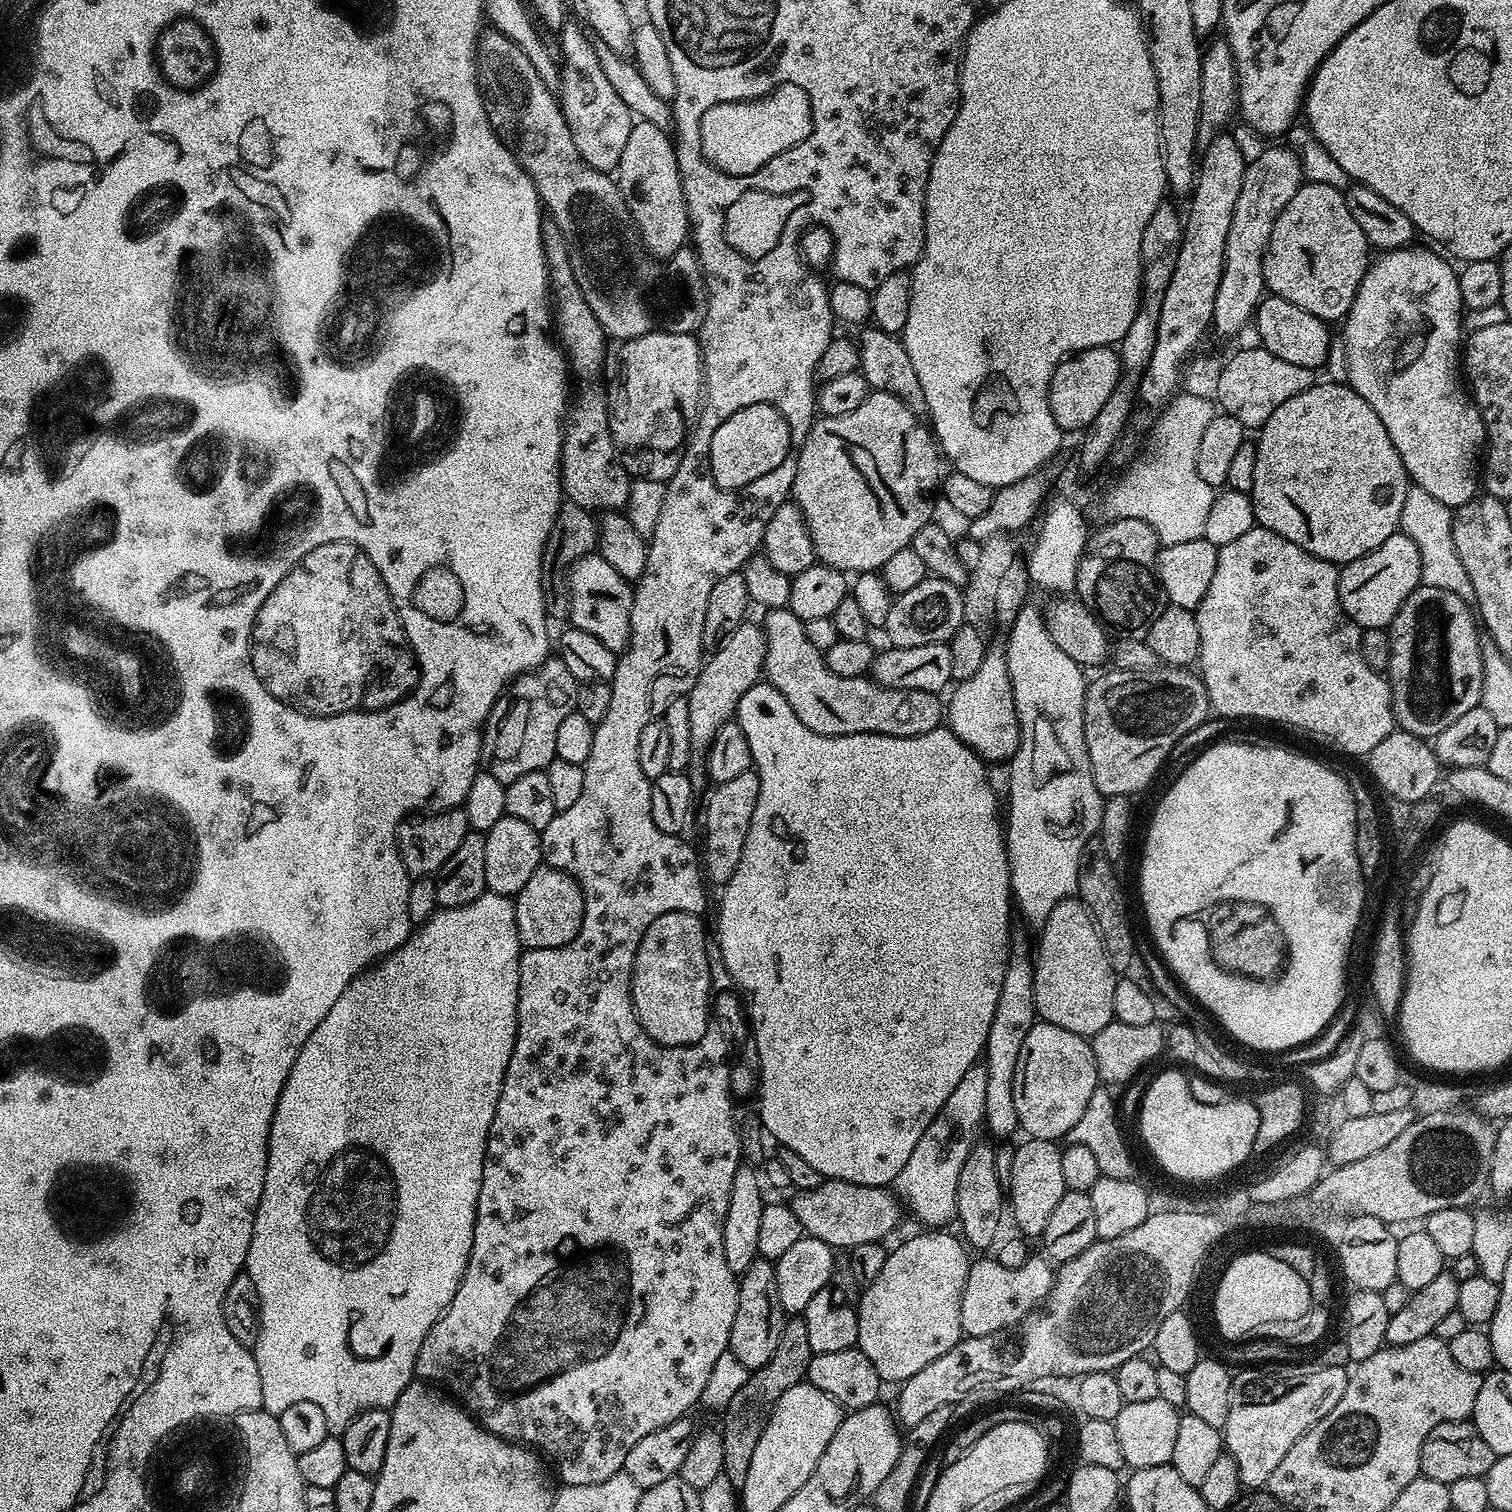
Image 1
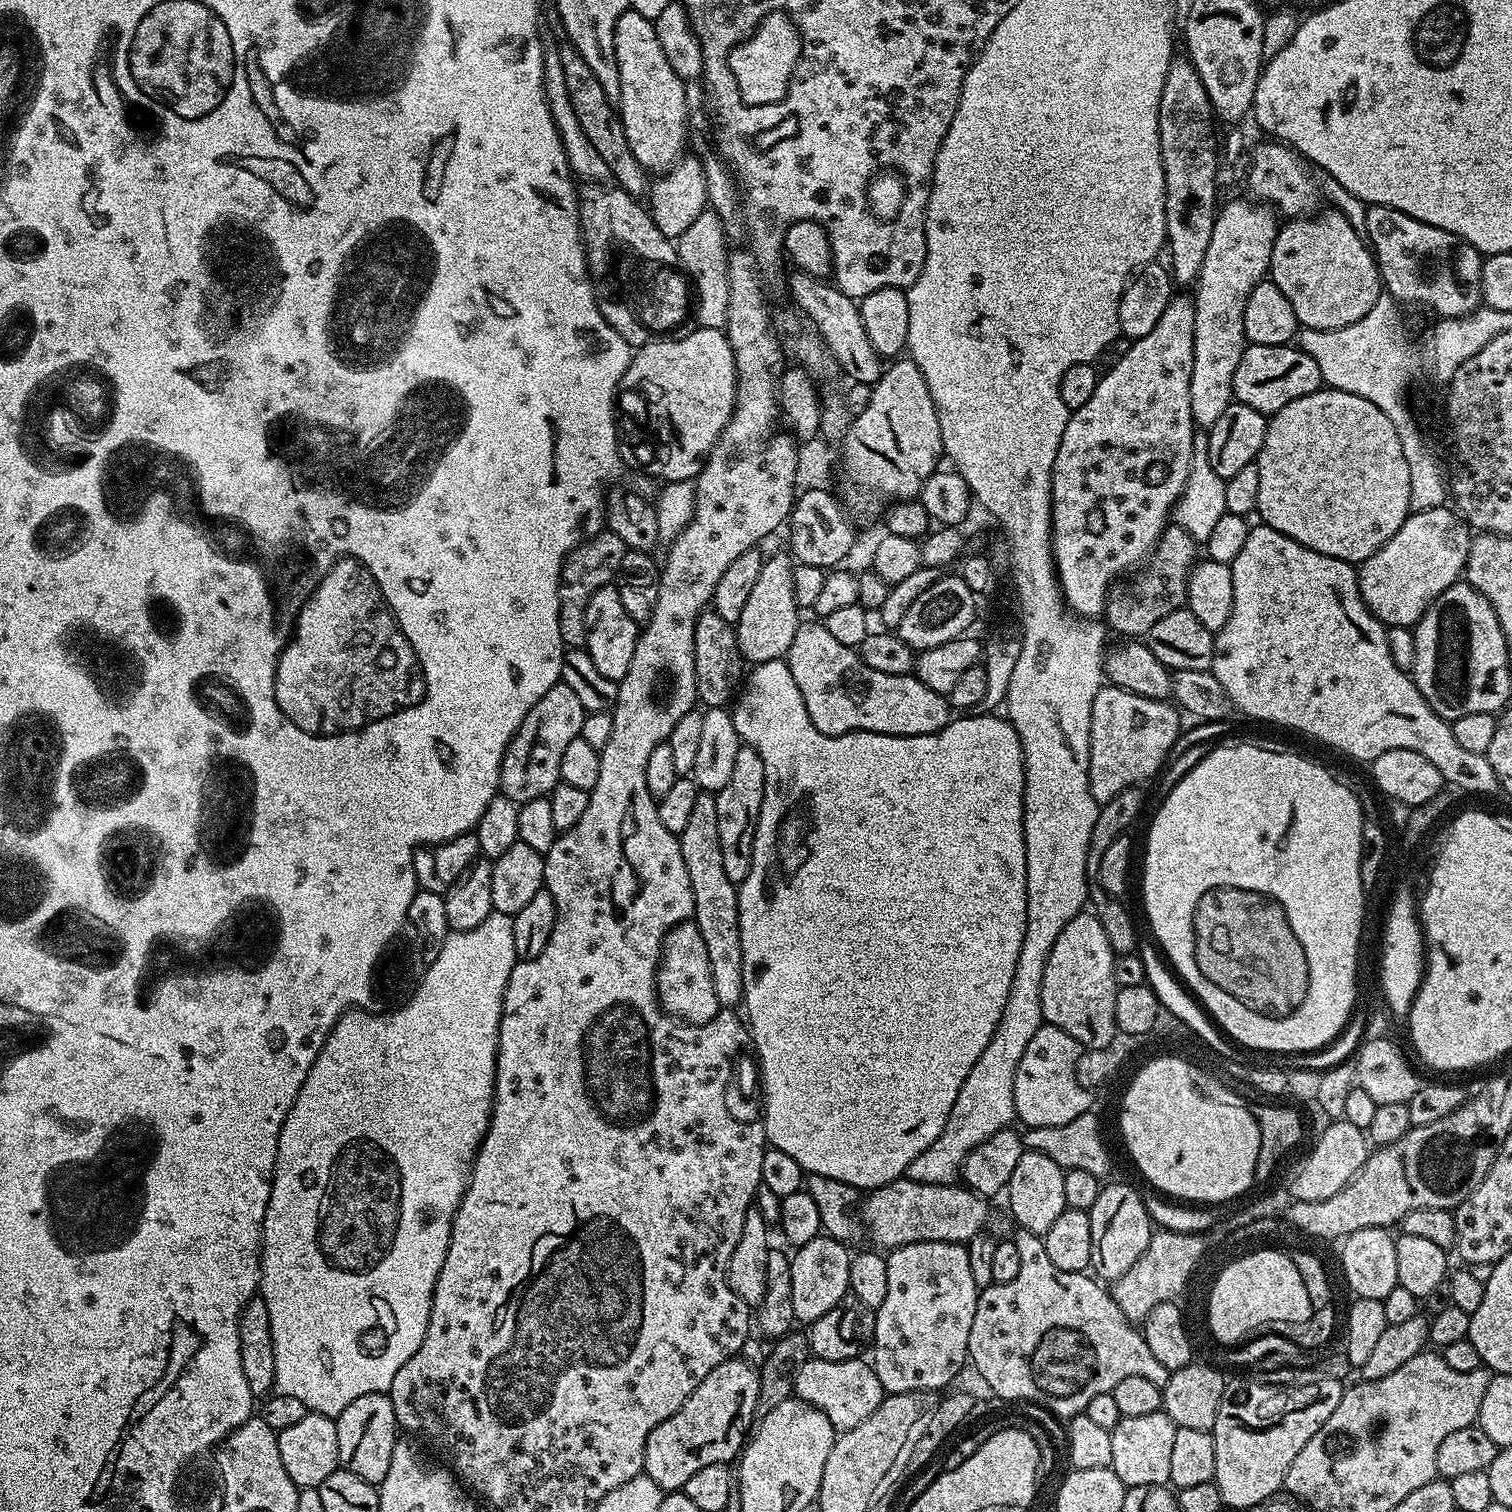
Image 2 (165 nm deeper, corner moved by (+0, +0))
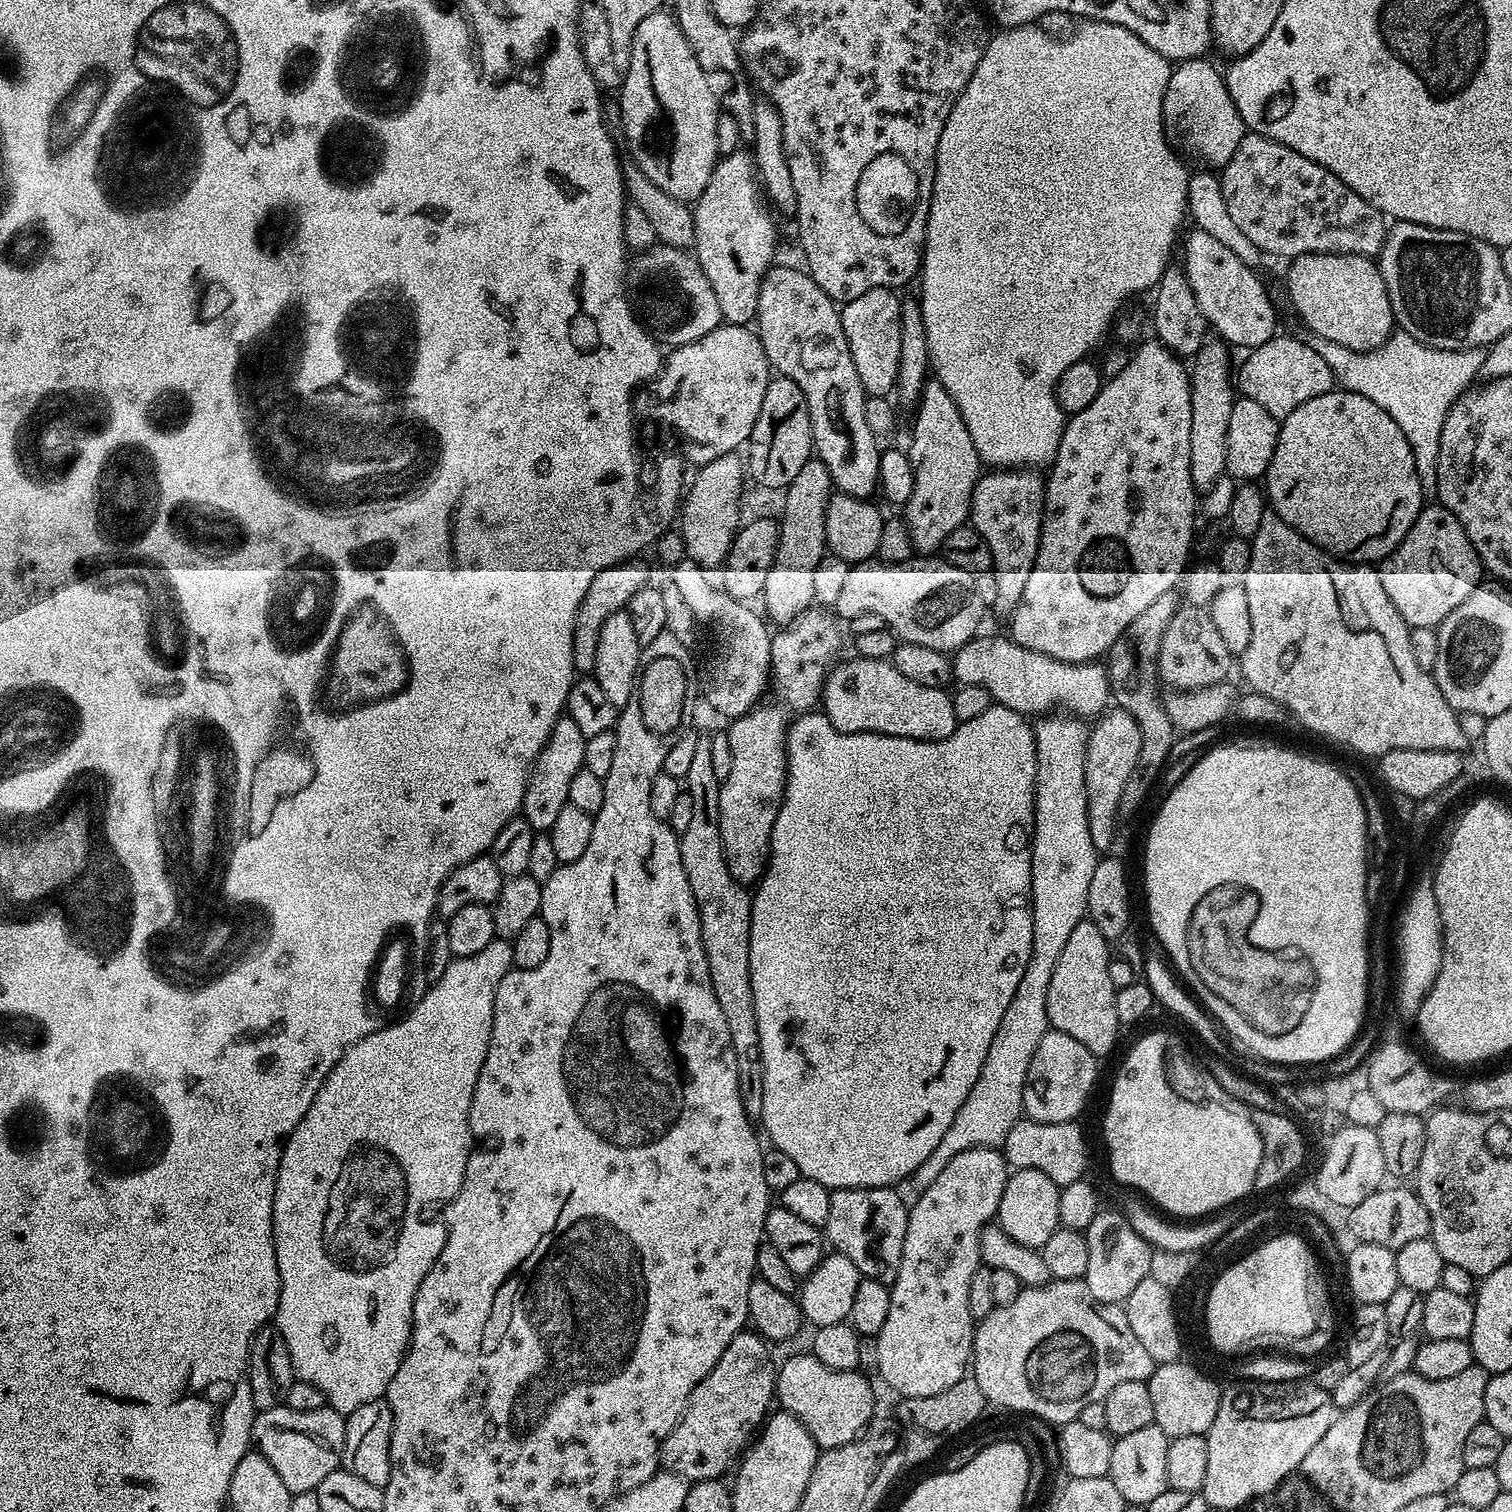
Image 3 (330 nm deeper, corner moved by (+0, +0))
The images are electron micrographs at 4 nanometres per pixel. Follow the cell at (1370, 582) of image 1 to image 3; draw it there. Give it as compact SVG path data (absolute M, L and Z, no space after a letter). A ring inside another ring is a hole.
M1439 502L1429 503L1421 508L1414 526L1410 526L1400 545L1384 557L1378 571L1390 602L1394 602L1394 610L1402 614L1411 629L1418 626L1436 628L1444 621L1446 614L1454 610L1454 606L1466 602L1466 598L1470 598L1470 594L1474 594L1474 590L1482 583L1482 565L1462 522L1458 522L1458 518L1454 518L1454 514L1450 514L1450 510L1443 508Z

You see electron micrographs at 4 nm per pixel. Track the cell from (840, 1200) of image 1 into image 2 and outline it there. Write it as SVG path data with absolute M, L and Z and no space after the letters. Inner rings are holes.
M907 1178L891 1180L881 1188L871 1189L863 1197L858 1208L858 1219L866 1236L873 1240L875 1247L880 1250L891 1250L910 1246L914 1242L950 1242L951 1244L967 1245L969 1240L981 1235L991 1218L992 1212L983 1200L979 1191L967 1186L955 1184L927 1184L914 1182Z

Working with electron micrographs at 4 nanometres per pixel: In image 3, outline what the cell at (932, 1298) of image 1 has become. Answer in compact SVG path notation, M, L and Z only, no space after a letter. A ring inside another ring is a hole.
M1000 1148L962 1150L962 1154L954 1154L954 1158L950 1158L950 1162L946 1162L946 1166L942 1166L942 1174L938 1174L938 1178L934 1178L932 1185L923 1189L917 1195L920 1197L917 1198L916 1205L913 1203L909 1207L908 1221L906 1222L906 1242L902 1242L902 1266L898 1266L898 1278L890 1286L890 1310L886 1314L886 1323L882 1325L882 1330L875 1337L878 1344L878 1376L897 1392L897 1397L926 1398L930 1394L942 1394L942 1390L950 1390L950 1386L954 1386L954 1382L965 1379L970 1368L972 1338L974 1335L974 1321L970 1314L970 1302L968 1301L970 1298L970 1278L974 1278L974 1274L982 1266L980 1235L982 1235L985 1228L989 1227L990 1221L996 1215L996 1204L993 1197L991 1200L980 1188L993 1188L993 1190L1004 1188L1009 1175L1008 1160L1004 1157L1004 1153Z

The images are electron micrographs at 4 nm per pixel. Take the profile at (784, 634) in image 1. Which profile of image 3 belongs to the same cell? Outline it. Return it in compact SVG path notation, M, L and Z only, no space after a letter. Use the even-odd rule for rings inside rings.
M862 655L855 659L841 659L824 679L822 711L839 732L877 732L883 736L901 736L911 740L945 740L954 734L958 721L952 697L945 689L927 688L918 686L918 682L910 682L910 678L898 674L888 660L871 660Z

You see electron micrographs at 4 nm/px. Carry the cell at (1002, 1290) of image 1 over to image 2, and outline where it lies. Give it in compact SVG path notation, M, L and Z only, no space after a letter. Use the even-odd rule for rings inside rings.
M1021 1227L1015 1231L1022 1267L1014 1282L992 1283L989 1288L979 1289L974 1326L970 1326L968 1359L988 1383L989 1390L1004 1400L1040 1404L1056 1416L1071 1418L1081 1415L1096 1395L1112 1393L1122 1378L1137 1376L1161 1386L1165 1384L1168 1368L1154 1358L1150 1346L1146 1346L1143 1331L1125 1318L1111 1291L1099 1279L1084 1272L1058 1270L1050 1262L1041 1237Z

